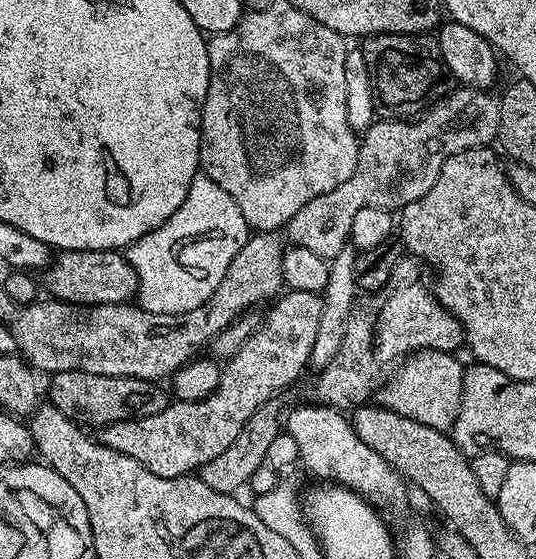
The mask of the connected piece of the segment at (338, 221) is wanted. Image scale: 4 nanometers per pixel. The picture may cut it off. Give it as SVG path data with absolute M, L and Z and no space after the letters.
M460 86L436 101L419 118L377 119L359 141L354 174L350 174L342 186L330 190L330 194L322 194L314 198L314 202L306 202L306 206L290 218L286 233L292 239L291 243L331 261L350 243L354 214L358 214L362 206L402 210L410 202L422 198L422 194L438 182L438 174L442 174L446 158L462 154L462 150L487 148L497 139L500 101L492 94L488 90Z

